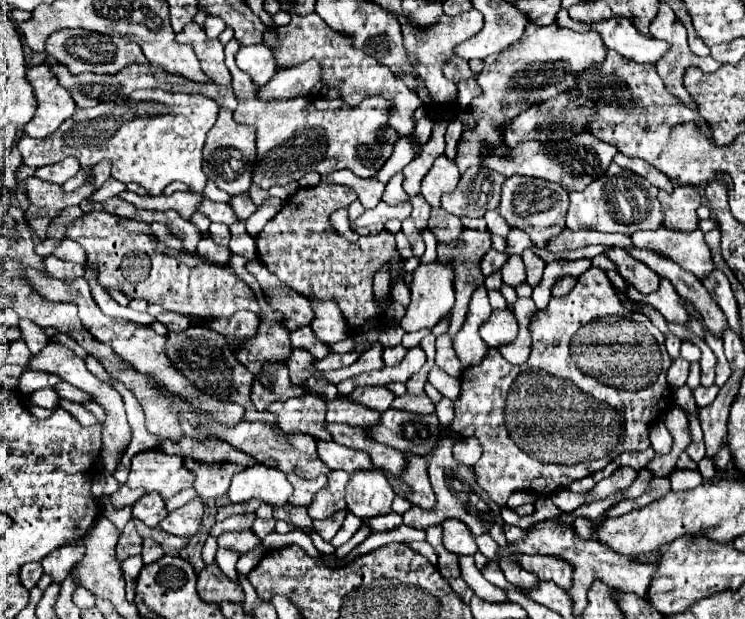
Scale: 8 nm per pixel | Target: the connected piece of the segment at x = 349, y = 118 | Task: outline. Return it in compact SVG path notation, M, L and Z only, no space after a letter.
M231 40L225 44L227 68L233 76L233 90L239 100L235 122L251 124L257 128L257 164L253 182L269 190L271 186L301 180L309 172L331 174L337 170L351 170L357 176L371 178L391 158L395 142L385 142L381 130L389 126L393 102L383 96L367 96L361 104L349 106L347 102L329 100L325 96L297 96L291 100L263 102L255 98L255 84L251 76L241 72L235 64L235 54L241 42Z

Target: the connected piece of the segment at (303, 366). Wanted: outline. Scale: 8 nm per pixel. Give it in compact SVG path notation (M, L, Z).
M293 350L293 354L289 356L289 372L291 372L291 382L293 384L303 384L307 386L307 392L315 392L317 396L327 396L329 400L335 400L337 396L337 388L335 384L327 382L319 370L313 368L313 362L317 358L313 354L309 354L307 350Z

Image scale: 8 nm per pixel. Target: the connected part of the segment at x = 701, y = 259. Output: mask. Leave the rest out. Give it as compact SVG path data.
M661 228L657 232L639 230L631 234L631 242L637 248L651 248L655 252L663 252L683 270L693 272L697 278L703 278L707 276L707 272L715 270L715 266L711 264L709 246L705 244L701 230L691 232L671 228Z

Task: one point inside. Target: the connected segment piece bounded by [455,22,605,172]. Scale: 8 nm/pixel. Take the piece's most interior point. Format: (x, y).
(547, 60)

